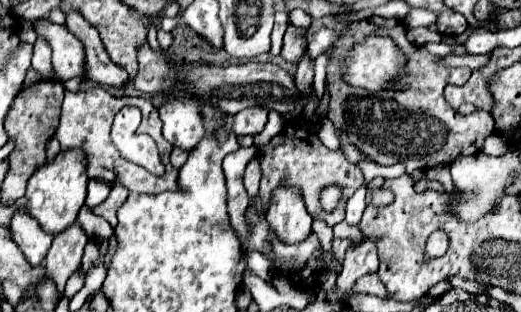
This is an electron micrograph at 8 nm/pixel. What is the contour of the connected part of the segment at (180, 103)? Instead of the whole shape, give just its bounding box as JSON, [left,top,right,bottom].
[160,98,204,150]

